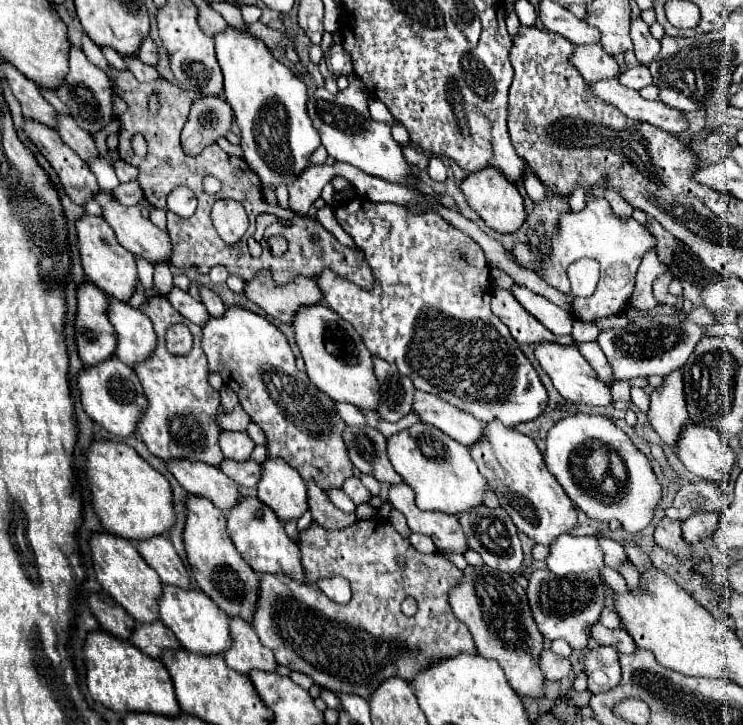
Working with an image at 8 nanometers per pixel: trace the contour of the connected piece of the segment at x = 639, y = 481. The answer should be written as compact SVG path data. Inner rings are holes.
M581 412L561 418L559 422L553 424L553 428L547 434L547 448L545 448L543 460L549 472L557 478L557 482L563 486L567 496L573 500L573 504L581 508L591 520L605 522L605 524L611 520L619 520L623 528L631 534L637 534L651 524L653 514L663 496L661 484L651 468L649 458L643 452L639 452L633 446L631 438L619 426L615 426L609 418L581 414ZM593 440L599 442L601 448L607 446L607 450L615 450L625 462L627 480L623 486L619 486L619 492L615 498L607 496L603 490L603 482L611 472L609 468L603 468L603 458L599 458L597 454L591 454L589 444Z

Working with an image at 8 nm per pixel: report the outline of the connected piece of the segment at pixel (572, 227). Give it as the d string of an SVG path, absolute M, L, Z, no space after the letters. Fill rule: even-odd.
M591 198L591 200L587 200L585 210L569 212L569 214L561 216L559 230L553 236L551 256L531 250L531 246L527 246L527 244L517 244L515 258L517 258L517 264L521 264L523 268L539 270L541 278L547 284L551 284L553 288L557 288L559 292L565 292L565 294L569 294L569 276L567 276L569 264L577 262L579 258L599 260L601 282L599 282L595 294L589 298L573 298L573 312L579 316L579 320L595 322L597 318L617 314L627 306L627 302L635 290L633 288L635 274L641 264L641 258L653 248L657 248L657 238L645 226L641 226L633 218L627 218L627 220L617 218L617 214L609 208L605 198Z

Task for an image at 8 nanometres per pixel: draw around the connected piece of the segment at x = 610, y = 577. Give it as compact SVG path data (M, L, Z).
M603 568L601 570L601 574L605 576L605 582L607 582L607 586L615 592L615 594L627 594L629 592L629 588L627 588L627 582L625 582L625 578L619 574L619 572L615 572L613 568Z

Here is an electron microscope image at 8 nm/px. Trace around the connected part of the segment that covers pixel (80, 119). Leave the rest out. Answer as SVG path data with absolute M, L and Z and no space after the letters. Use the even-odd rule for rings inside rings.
M71 46L69 74L65 78L63 88L57 90L57 96L67 104L73 118L77 120L77 124L83 130L87 130L89 134L101 132L113 120L113 98L111 98L113 90L111 90L111 82L109 82L107 74L103 70L99 70L95 64L91 64L87 60L87 56L75 46Z

